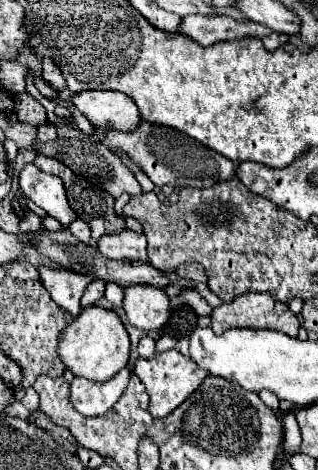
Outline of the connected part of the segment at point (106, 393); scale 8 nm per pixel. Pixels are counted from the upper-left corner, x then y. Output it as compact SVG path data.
M124 367L120 373L116 373L112 379L104 383L90 381L84 377L74 377L70 385L70 399L74 409L86 417L106 415L114 407L114 403L124 395L130 377L132 369L128 367Z

